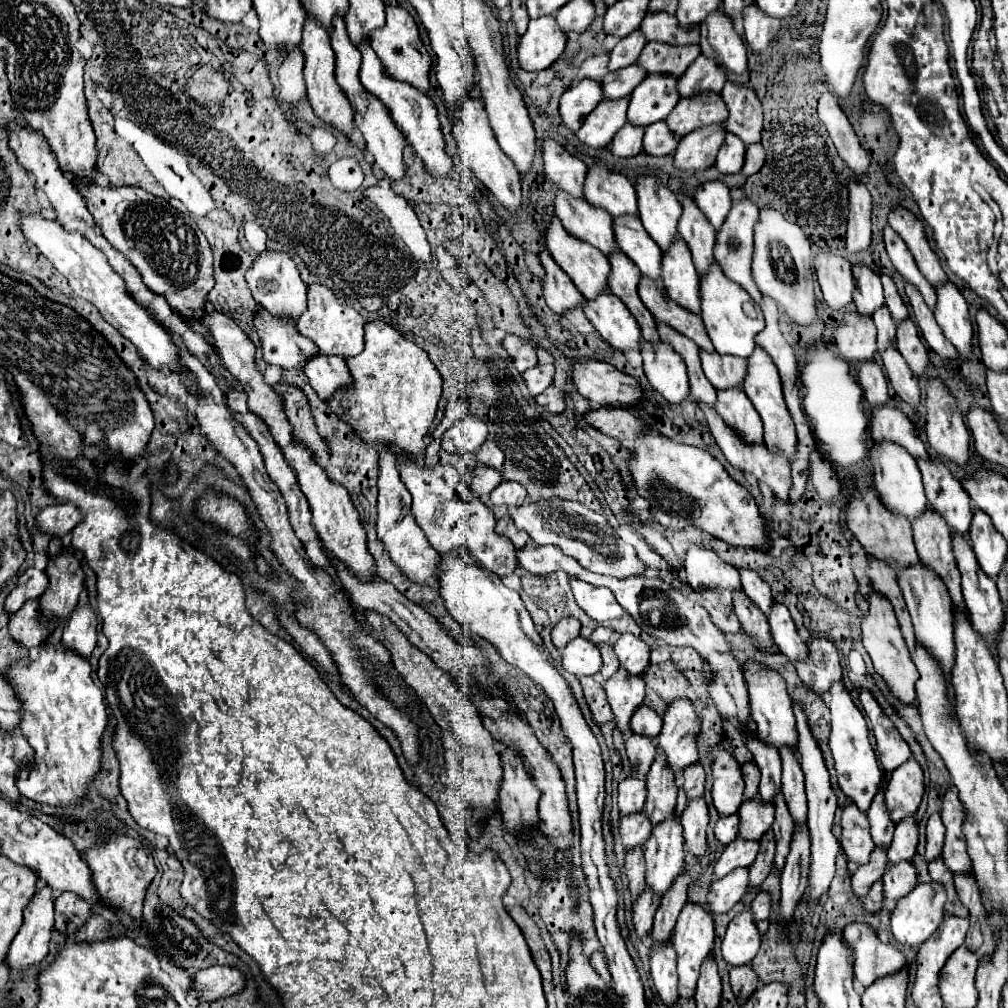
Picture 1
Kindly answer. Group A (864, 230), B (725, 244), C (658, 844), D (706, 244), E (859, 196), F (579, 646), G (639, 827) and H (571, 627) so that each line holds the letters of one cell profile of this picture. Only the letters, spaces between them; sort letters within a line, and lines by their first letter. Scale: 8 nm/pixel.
A E
B
C
D
F
G
H

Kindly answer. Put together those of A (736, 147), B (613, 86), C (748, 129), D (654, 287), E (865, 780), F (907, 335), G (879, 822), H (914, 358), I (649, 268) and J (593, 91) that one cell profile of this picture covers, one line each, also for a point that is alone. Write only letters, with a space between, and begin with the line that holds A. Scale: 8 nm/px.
A
B
C
D
E
F H
G
I
J

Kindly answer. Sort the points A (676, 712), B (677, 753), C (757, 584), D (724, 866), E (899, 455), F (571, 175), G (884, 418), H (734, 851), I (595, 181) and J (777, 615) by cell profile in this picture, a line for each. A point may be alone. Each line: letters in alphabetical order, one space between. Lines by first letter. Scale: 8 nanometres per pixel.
A B
C
D H
E
F
G
I
J

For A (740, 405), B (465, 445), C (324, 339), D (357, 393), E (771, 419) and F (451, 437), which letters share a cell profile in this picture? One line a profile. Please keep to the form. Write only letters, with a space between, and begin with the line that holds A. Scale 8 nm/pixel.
A
B F
C
D
E

